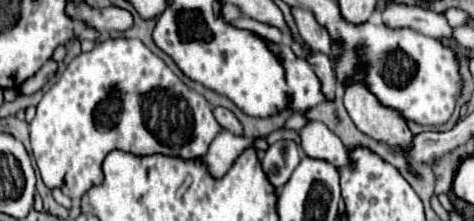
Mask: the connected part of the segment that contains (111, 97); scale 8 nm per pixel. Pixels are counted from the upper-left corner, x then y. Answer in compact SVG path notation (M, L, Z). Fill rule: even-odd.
M118 37L118 39L106 39L106 41L100 41L94 45L92 51L88 53L80 53L78 57L74 57L66 71L62 73L60 81L52 85L50 91L44 93L44 97L40 99L40 103L36 105L36 117L32 119L30 123L30 145L32 145L32 155L34 155L34 161L38 165L38 171L42 175L42 181L48 189L60 189L64 195L68 195L70 199L80 199L90 187L94 185L100 185L104 181L104 173L102 173L102 161L104 157L114 151L114 149L120 149L120 151L126 151L126 153L132 153L132 155L138 155L138 157L144 157L144 155L168 155L168 157L182 157L182 159L202 159L204 153L208 151L208 145L210 141L222 131L222 127L218 125L218 121L214 119L214 115L210 113L210 105L208 101L198 95L196 91L192 91L188 85L184 85L176 75L174 71L160 59L156 57L140 39L124 39L124 37Z

